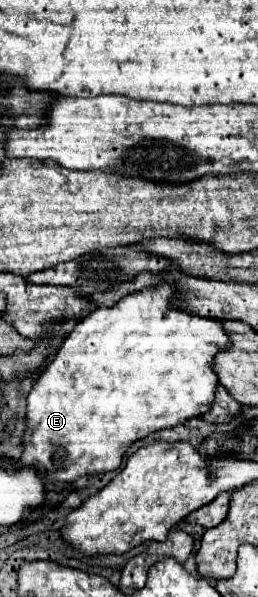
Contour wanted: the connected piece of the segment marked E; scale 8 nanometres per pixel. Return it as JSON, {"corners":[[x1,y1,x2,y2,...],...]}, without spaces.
{"corners":[[168,283,162,287,148,287,146,291,138,291,134,295,126,295,122,297,118,303,114,303,112,307,96,307,92,309,86,317,82,317,76,327,72,329,72,333,66,337,62,349,54,355,54,359,48,363,48,367,42,371,42,375,38,377,38,381,34,383,30,395,28,395,28,429,22,437,22,459,20,465,26,467,34,467,42,471,44,477,52,479,52,481,76,481,82,475,98,475,98,473,110,473,116,471,122,465,122,457,126,453,126,449,138,441,144,439,146,435,158,431,158,429,170,429,176,427,178,423,186,423,192,417,204,415,204,411,208,411,214,403,214,393,216,387,220,385,218,375,214,371,214,357,216,353,224,351,230,347,230,337,226,335,222,323,218,323,216,319,204,319,204,317,196,317,190,311,184,311,182,307,178,307,174,303,176,299,174,287,170,287]]}

